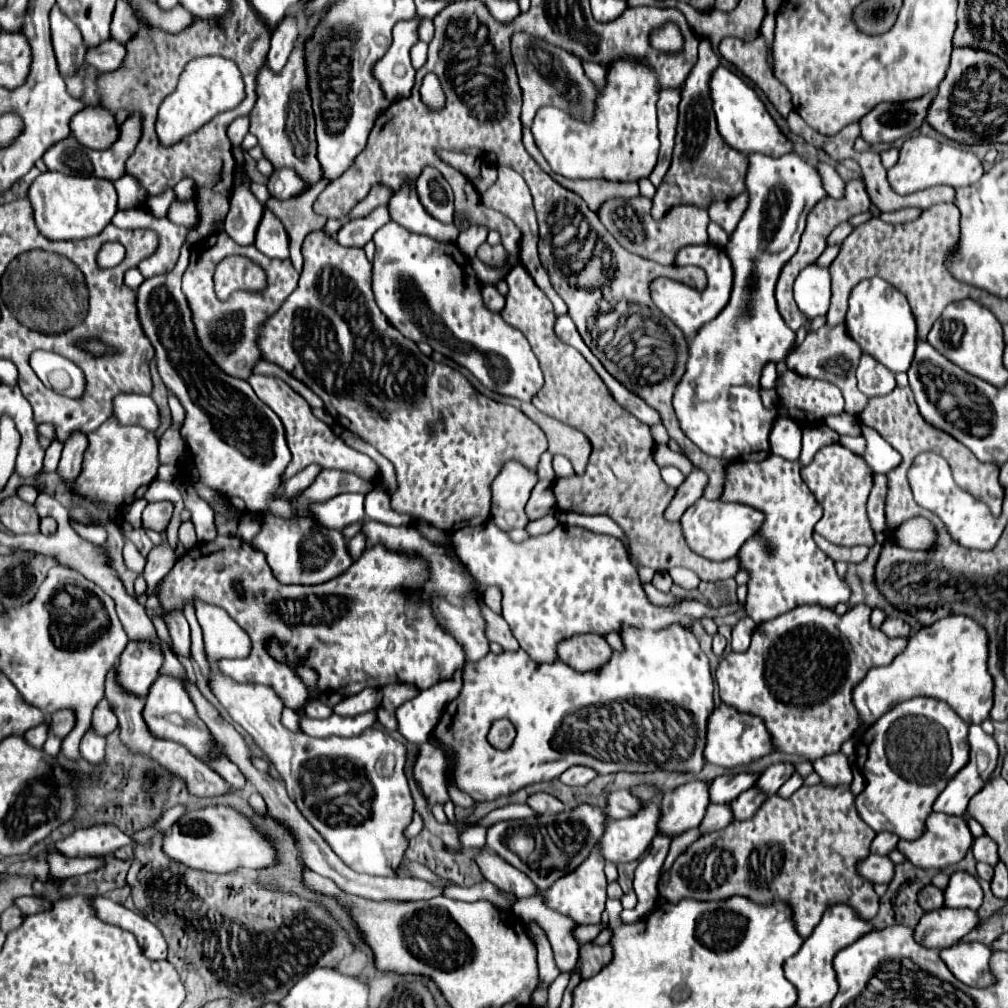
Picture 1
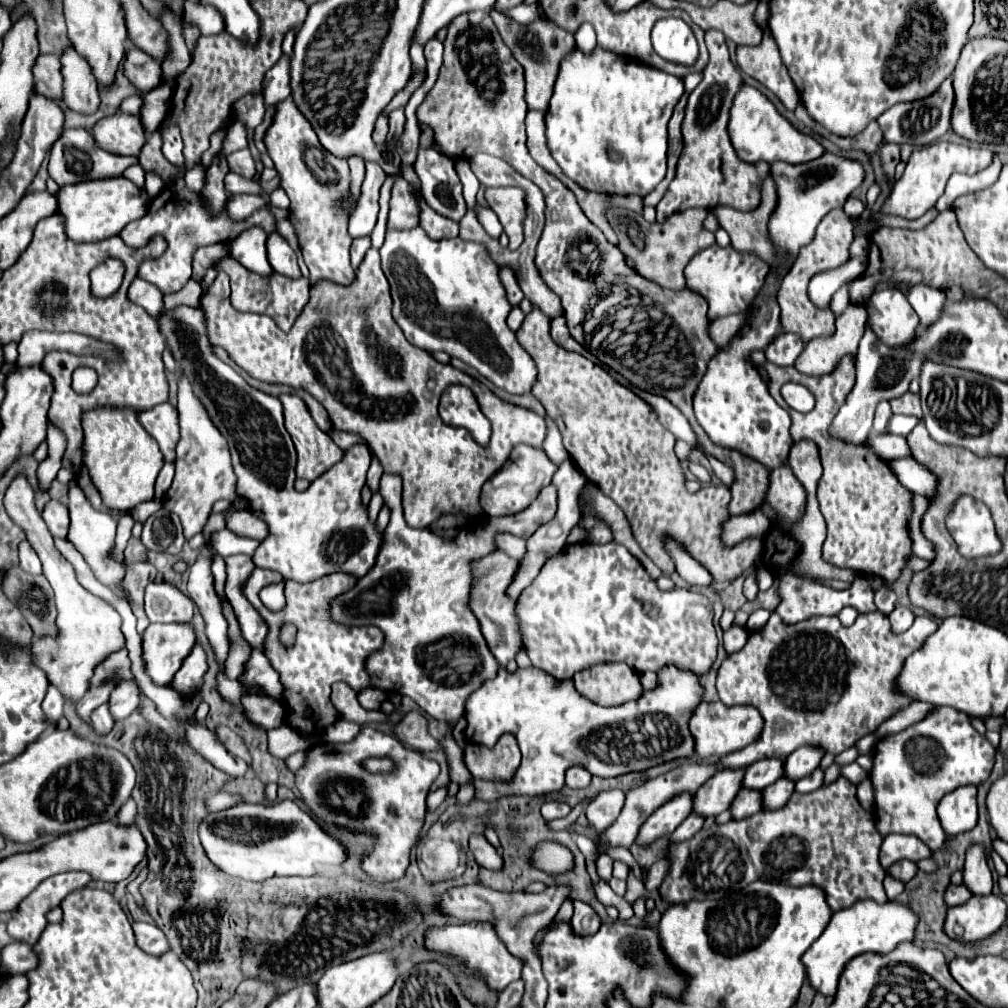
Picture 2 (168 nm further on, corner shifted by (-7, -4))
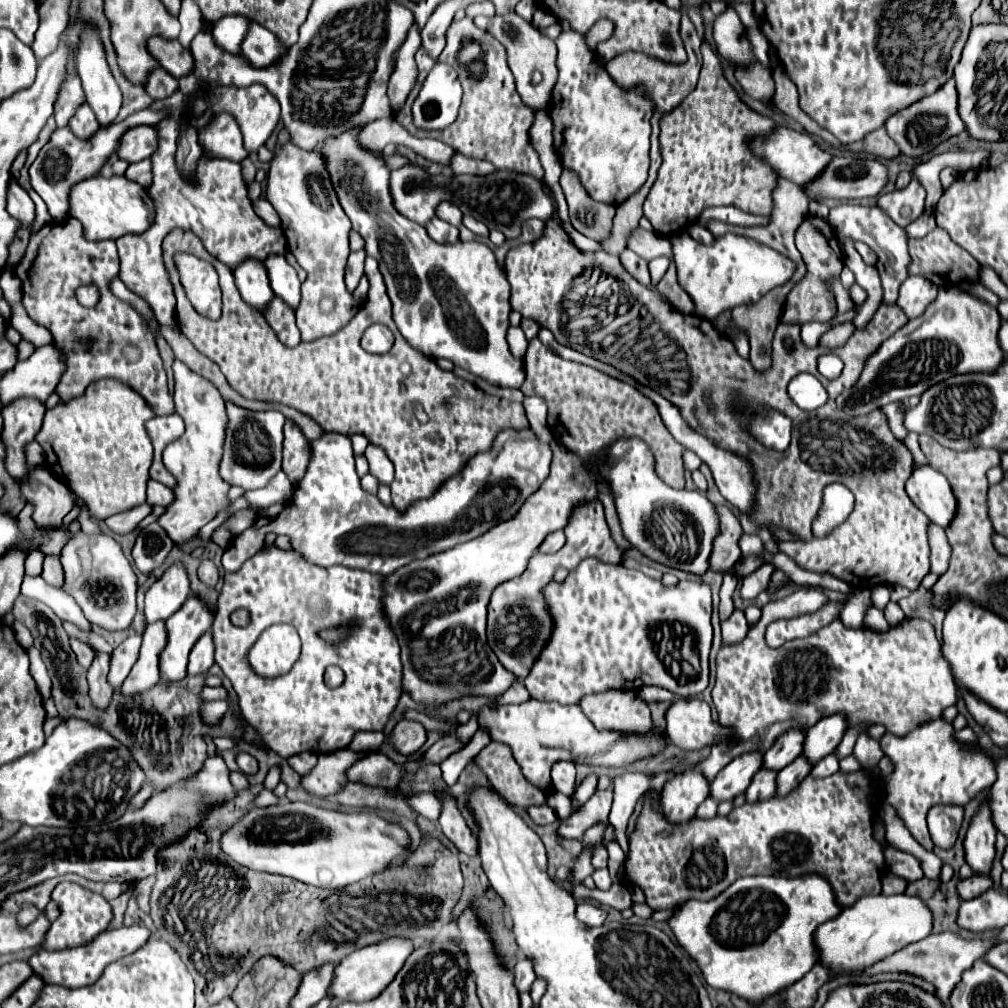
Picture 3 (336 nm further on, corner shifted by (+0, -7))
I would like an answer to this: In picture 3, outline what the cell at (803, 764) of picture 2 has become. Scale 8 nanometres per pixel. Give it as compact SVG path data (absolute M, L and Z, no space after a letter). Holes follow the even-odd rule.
M833 714L833 716L821 718L807 732L805 750L803 750L807 760L811 764L815 764L825 754L831 754L839 746L839 742L843 740L845 730L847 730L847 718L843 718L843 714Z

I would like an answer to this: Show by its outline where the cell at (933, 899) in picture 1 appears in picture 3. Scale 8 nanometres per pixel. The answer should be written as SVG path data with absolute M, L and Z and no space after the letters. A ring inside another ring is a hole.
M977 874L977 876L971 876L971 878L965 878L957 884L957 890L961 894L963 900L971 900L979 894L983 894L985 890L989 890L993 886L993 878L991 874Z

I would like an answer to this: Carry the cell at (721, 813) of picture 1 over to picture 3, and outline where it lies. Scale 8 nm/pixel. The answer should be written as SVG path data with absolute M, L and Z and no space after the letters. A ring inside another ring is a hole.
M759 770L753 780L751 786L747 788L747 802L757 802L763 798L771 798L771 794L775 794L775 774L777 770Z

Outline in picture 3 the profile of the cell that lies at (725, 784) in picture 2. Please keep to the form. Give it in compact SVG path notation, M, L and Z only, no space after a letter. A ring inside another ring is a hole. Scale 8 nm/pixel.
M743 754L735 758L727 768L723 768L711 782L711 796L719 802L733 800L747 790L751 778L761 770L763 754Z

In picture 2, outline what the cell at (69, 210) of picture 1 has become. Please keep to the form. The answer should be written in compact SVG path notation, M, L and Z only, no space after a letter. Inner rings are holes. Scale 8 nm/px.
M126 177L66 185L58 189L56 199L58 199L58 213L64 217L66 235L78 243L86 243L86 241L92 243L118 235L126 223L140 219L148 211L148 203L150 203L146 191L138 189Z

